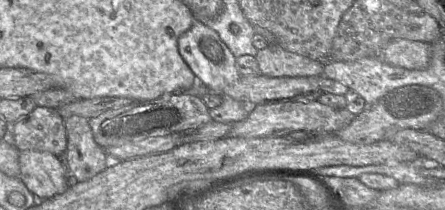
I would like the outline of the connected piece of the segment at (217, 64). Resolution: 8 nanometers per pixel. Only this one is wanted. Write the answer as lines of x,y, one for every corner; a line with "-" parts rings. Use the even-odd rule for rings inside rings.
195,21
192,27
179,37
178,50
199,82
213,93
223,94
224,88
235,83
241,76
236,67
236,57
220,39
217,32
204,22

